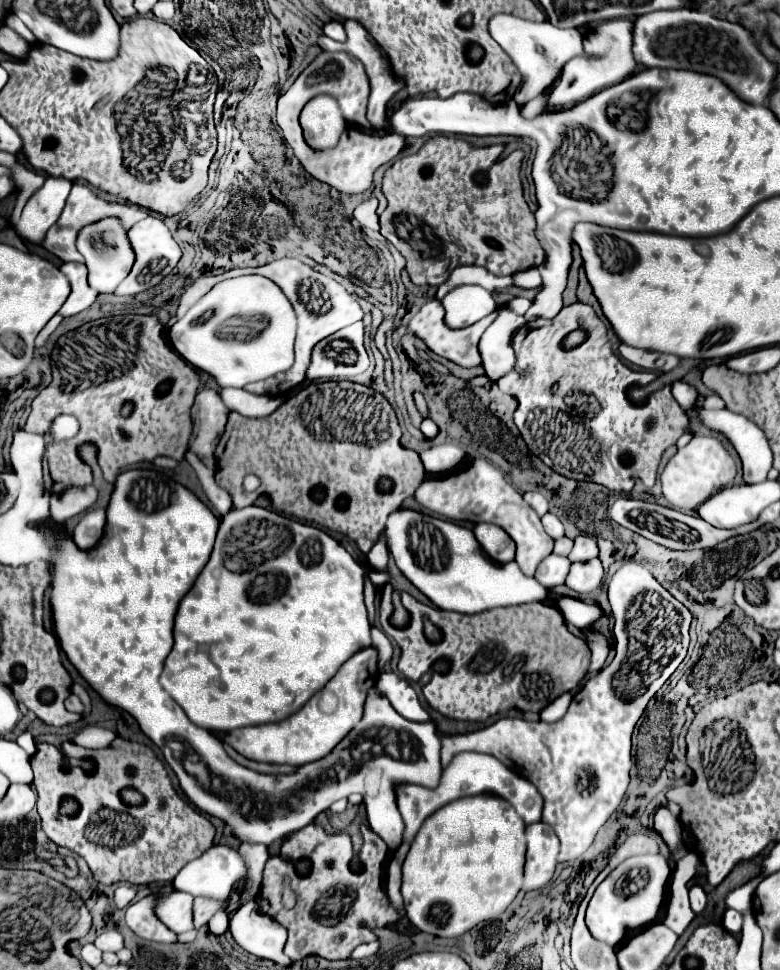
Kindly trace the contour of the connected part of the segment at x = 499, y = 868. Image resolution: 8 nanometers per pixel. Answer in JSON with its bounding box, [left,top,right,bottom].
[401,796,525,938]

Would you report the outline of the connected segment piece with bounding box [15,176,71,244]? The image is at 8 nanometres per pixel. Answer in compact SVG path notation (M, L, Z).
M47 176L43 188L37 190L27 202L21 222L15 226L17 234L31 244L41 244L45 232L57 222L63 212L65 200L71 190L71 182L64 178Z

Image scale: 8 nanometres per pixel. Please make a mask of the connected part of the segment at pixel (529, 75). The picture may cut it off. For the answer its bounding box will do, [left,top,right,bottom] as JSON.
[489,14,583,104]

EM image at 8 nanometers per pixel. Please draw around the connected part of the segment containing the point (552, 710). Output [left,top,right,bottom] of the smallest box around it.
[541,692,573,722]

